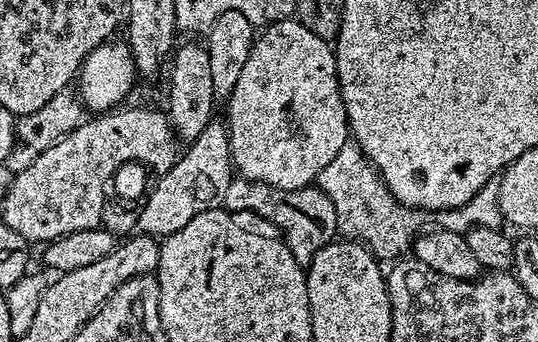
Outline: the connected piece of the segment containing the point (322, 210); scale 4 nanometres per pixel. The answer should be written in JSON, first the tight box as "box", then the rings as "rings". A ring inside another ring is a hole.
{"box":[221,177,339,265],"rings":[[[235,177],[228,187],[222,188],[221,195],[222,206],[226,210],[232,213],[252,211],[253,214],[260,215],[265,222],[272,223],[276,227],[274,230],[293,253],[293,257],[304,265],[310,265],[313,257],[317,257],[317,253],[321,253],[325,245],[333,242],[339,229],[333,201],[329,201],[329,197],[325,197],[325,193],[317,185],[301,189],[277,189],[273,185]]]}

